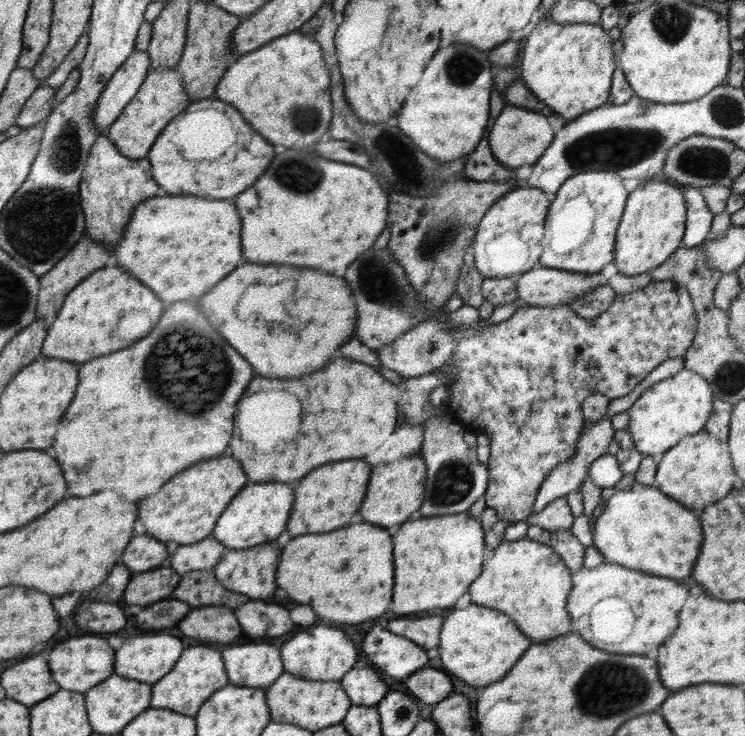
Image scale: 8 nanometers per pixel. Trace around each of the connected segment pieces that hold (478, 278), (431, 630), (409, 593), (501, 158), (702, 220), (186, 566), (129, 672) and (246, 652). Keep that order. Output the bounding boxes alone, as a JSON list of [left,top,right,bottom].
[[456,246,485,308],[389,616,441,648],[393,512,483,614],[487,104,554,168],[680,185,713,248],[168,538,227,575],[116,634,185,685],[223,642,285,689]]

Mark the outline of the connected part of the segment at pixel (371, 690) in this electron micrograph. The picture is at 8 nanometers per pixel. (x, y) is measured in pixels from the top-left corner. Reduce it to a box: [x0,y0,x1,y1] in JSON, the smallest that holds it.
[340,668,390,705]

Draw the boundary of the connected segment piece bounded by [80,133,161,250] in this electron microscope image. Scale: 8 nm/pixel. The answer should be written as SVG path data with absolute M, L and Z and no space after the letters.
M101 133L89 153L88 164L81 181L80 197L85 213L85 232L95 241L113 246L120 244L133 213L141 202L153 198L159 192L159 184L152 173L149 157L132 159L125 157L119 147L105 133Z

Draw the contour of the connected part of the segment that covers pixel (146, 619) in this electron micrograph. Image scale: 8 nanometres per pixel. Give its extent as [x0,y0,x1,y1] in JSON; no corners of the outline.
[133,596,192,630]

